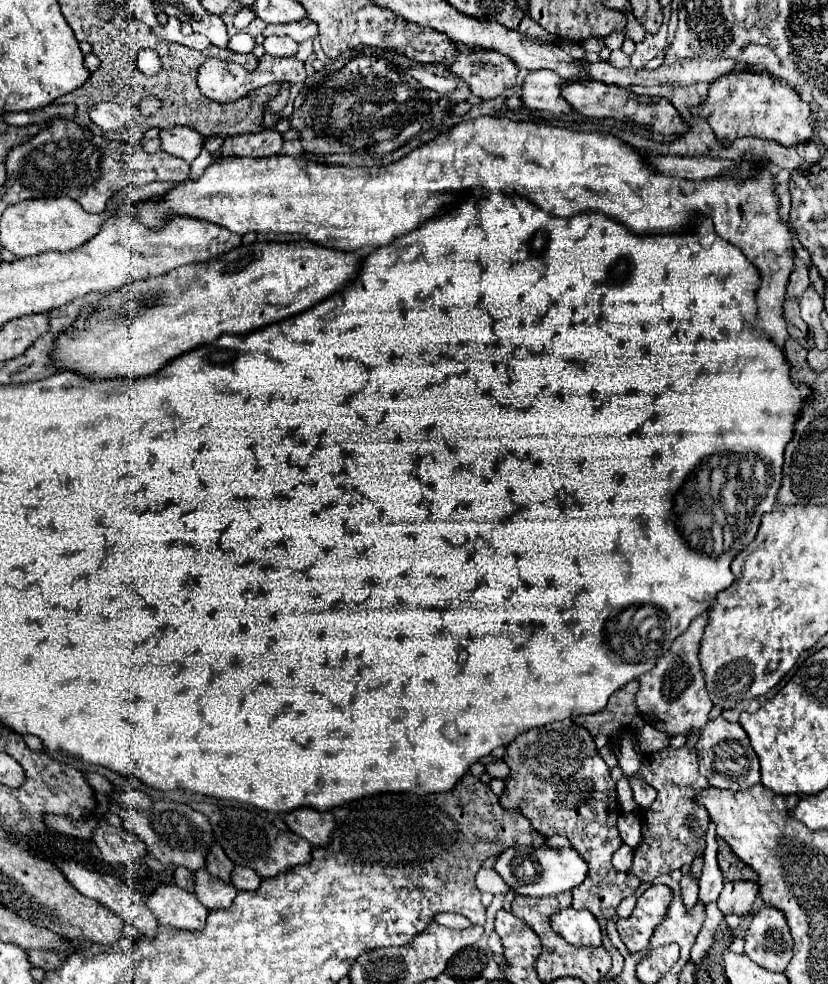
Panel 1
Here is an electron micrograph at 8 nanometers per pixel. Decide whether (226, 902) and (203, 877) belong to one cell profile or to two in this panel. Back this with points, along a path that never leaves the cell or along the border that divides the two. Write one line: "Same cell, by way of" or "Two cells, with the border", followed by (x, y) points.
Same cell, by way of (209, 896)

